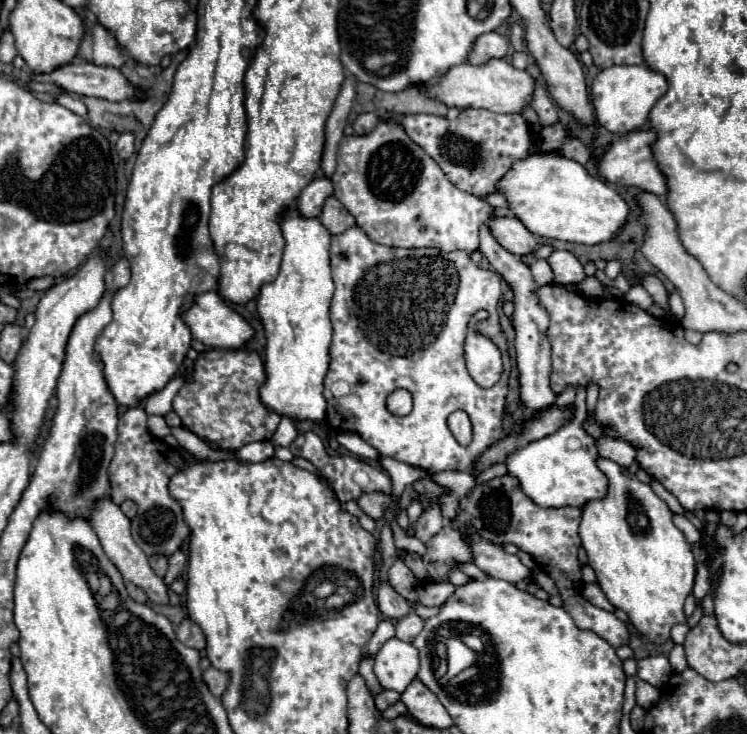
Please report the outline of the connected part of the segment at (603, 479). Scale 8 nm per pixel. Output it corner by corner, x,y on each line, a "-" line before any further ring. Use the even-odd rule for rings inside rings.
585,404
577,408
577,418
561,426
557,432
529,442
519,452
509,452
505,458
509,474
517,476
523,492
541,508
583,508
591,500
601,500
607,496
609,480
597,466
597,444
581,428
581,422
587,414

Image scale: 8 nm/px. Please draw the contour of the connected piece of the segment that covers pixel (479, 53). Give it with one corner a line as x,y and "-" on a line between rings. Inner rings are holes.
497,32
481,34
469,52
469,64
483,64
489,58
503,58
509,50
507,38
503,38

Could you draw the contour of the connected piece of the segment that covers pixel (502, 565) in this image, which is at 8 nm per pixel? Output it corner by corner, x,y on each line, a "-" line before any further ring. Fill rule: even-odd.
475,534
469,536
469,542
473,544
475,564
481,570
485,570
491,578
507,580
511,584
521,582
521,580
529,580
531,584
535,584
533,572
527,566
523,566
517,556
503,552
503,548
497,548
495,544
489,544
481,538
477,538

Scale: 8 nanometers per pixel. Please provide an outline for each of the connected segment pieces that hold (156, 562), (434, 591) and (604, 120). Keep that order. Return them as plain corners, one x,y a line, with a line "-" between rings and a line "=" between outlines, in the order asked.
157,554
157,556
151,556
149,558
149,564
151,564
151,568
153,568
153,572
157,574
157,576
165,576
165,572
167,572
167,558
163,556
163,554
=
425,584
421,590
419,590
419,602
423,606
437,606
437,604
443,604
449,596
455,594
455,586
453,584
=
645,64
639,66
611,66
597,74
591,84
591,100
595,106
597,122
613,134
629,134
647,124
649,110
667,92
663,74
653,72

